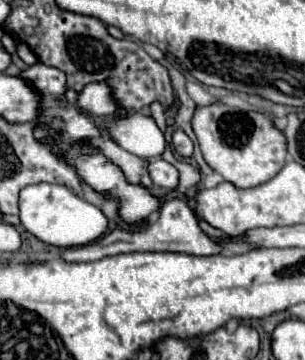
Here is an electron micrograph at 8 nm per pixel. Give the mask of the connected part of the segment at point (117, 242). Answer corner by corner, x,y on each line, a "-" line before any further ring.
175,197
163,203
159,219
147,227
143,227
141,231
123,231
123,229
115,229
109,235
99,237
97,241
85,245
85,247
73,247
73,249
65,249
61,253
61,257
65,261
97,261
109,255
119,255
119,253
133,253
133,251
173,251
173,253
187,253
187,255
197,255
197,257
211,257
211,255
219,255
223,251
223,247
211,239
199,225
193,209
187,205
185,197

